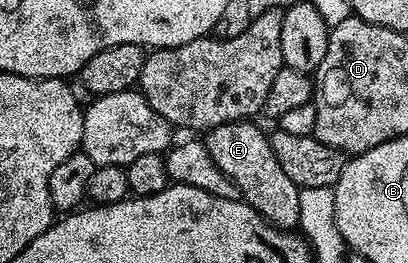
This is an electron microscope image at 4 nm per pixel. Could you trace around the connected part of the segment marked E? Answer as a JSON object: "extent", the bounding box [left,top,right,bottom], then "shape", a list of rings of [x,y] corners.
{"extent":[203,119,299,230],"shape":[[[252,119],[236,120],[235,122],[227,122],[223,126],[210,128],[203,136],[203,143],[207,146],[207,154],[211,154],[215,166],[219,166],[219,170],[223,170],[223,174],[227,174],[227,178],[231,178],[240,199],[250,204],[268,224],[273,224],[282,230],[296,229],[299,225],[299,198],[297,197],[299,189],[297,184],[291,182],[291,178],[287,178],[287,173],[283,171],[283,166],[279,166],[279,160],[275,158],[275,152],[271,150],[267,132],[253,123],[257,122]]]}

